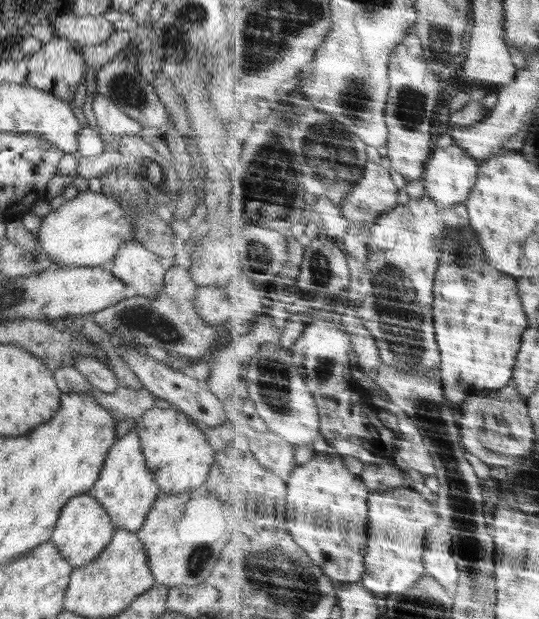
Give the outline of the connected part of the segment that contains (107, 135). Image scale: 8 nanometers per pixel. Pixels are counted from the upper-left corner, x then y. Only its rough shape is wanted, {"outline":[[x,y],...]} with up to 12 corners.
{"outline":[[111,99],[92,102],[101,139],[113,148],[121,135],[141,133]]}

